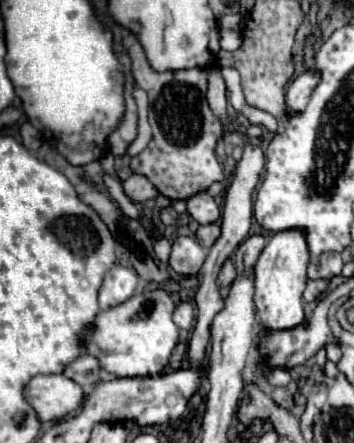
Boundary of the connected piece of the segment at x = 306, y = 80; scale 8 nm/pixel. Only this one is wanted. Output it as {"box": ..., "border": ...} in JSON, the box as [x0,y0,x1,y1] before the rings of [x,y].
{"box":[287,68,321,112],"border":[[[313,68],[299,74],[291,82],[291,86],[287,88],[287,106],[291,106],[293,112],[303,112],[309,98],[311,98],[311,92],[319,84],[319,80],[321,80],[321,74],[317,70],[313,70]]]}

